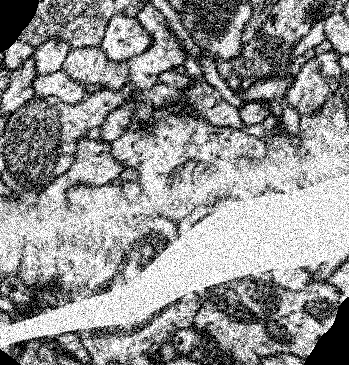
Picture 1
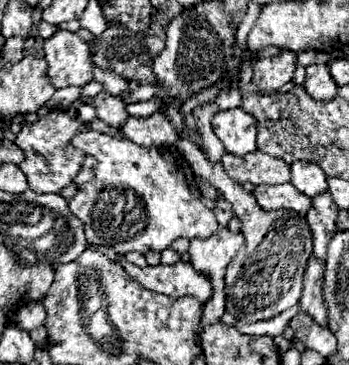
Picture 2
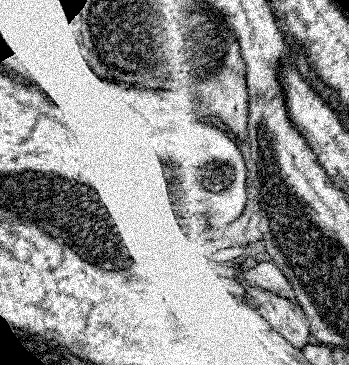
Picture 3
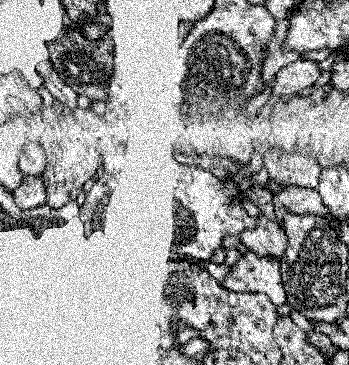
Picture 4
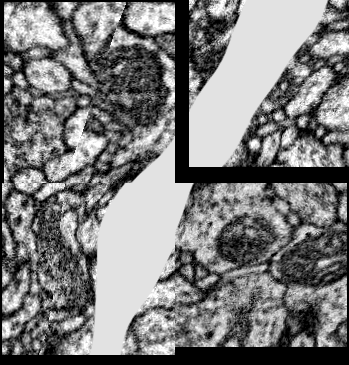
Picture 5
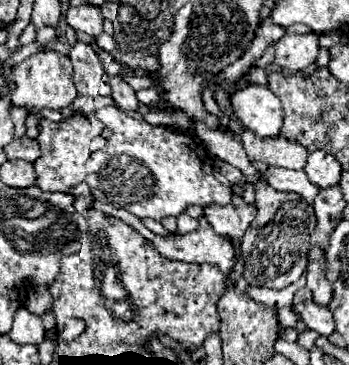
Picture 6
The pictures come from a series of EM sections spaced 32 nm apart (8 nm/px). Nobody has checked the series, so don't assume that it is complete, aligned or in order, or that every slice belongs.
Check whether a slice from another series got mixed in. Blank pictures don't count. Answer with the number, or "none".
3

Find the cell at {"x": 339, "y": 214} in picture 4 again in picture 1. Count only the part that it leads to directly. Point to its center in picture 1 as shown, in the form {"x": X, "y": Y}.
{"x": 49, "y": 56}

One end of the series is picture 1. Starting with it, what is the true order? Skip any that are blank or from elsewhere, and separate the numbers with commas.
1, 2, 6, 5, 4

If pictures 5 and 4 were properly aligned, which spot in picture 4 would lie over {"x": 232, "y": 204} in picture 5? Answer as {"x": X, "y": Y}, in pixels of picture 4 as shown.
{"x": 184, "y": 187}

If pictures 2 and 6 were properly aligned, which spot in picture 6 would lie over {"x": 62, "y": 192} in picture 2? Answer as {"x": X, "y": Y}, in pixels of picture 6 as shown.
{"x": 69, "y": 191}

